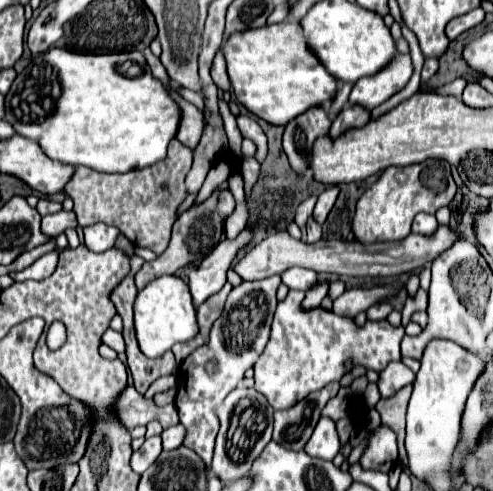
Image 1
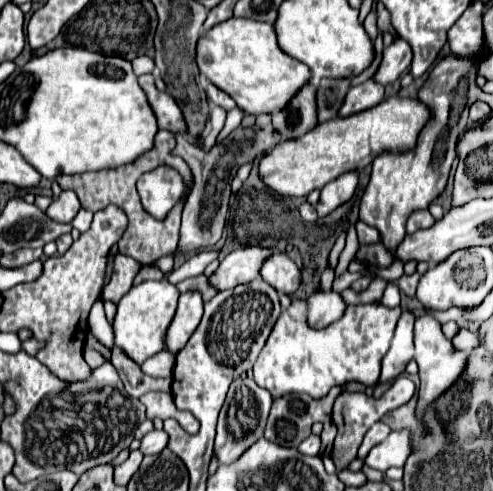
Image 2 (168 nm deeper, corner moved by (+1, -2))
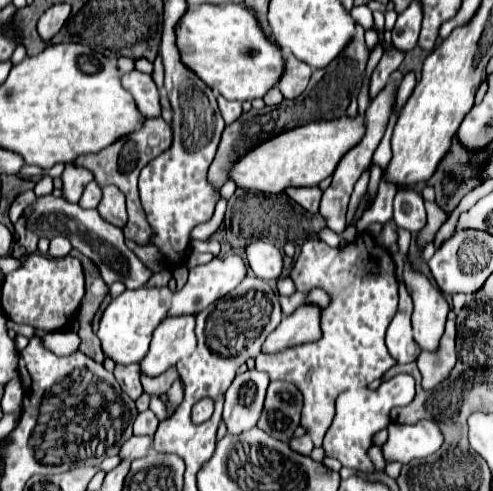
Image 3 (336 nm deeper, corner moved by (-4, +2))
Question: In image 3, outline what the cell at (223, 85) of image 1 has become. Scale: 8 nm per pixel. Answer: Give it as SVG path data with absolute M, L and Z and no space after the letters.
M217 96L217 102L219 102L219 110L221 110L221 116L225 118L225 124L231 124L235 122L239 116L241 116L241 102L227 102L223 96Z

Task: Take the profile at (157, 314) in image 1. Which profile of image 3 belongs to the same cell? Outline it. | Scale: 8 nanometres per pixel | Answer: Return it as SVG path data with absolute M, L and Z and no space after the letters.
M137 288L125 290L103 310L99 320L97 338L101 340L103 354L111 358L115 364L135 364L147 354L147 344L151 342L151 332L159 326L159 322L167 316L167 308L171 306L173 292L165 288Z

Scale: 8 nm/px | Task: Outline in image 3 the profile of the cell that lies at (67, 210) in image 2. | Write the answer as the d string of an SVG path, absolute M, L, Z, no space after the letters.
M65 164L65 172L63 172L63 196L67 196L67 200L77 202L85 184L89 184L93 180L93 172L75 164Z

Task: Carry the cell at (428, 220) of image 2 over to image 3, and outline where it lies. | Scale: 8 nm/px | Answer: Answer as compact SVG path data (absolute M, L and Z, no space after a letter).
M411 186L397 190L393 200L393 218L399 228L405 228L409 232L419 232L425 226L427 218L423 198Z

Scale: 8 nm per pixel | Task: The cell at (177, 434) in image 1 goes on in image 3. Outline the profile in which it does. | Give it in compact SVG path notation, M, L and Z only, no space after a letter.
M131 436L119 450L119 458L121 460L137 460L143 458L149 450L151 438L149 436Z

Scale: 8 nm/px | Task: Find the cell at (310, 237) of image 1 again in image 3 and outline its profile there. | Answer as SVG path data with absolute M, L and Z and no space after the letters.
M299 186L299 188L285 188L285 194L293 198L299 206L303 206L307 212L315 214L319 210L323 190L319 186Z

